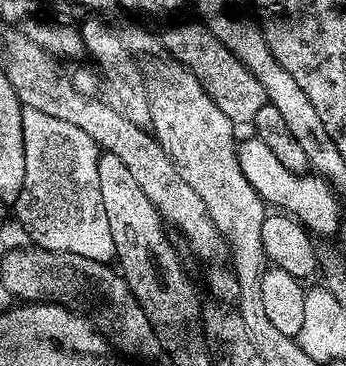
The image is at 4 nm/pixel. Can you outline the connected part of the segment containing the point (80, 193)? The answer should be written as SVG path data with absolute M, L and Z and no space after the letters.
M56 116L47 118L22 118L22 139L24 140L24 184L18 194L16 211L18 210L18 222L26 229L26 234L31 238L33 245L39 250L51 250L52 252L72 252L76 256L84 256L88 260L109 263L114 258L114 245L112 244L112 231L108 229L108 216L104 212L104 200L100 200L100 176L96 173L96 164L100 148L88 136L88 132L80 132L73 124L64 120L56 120Z

